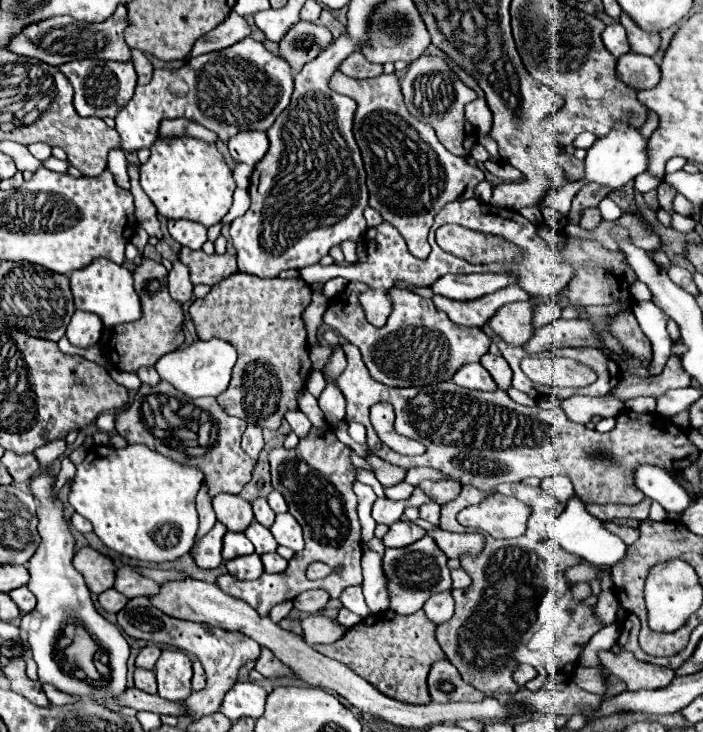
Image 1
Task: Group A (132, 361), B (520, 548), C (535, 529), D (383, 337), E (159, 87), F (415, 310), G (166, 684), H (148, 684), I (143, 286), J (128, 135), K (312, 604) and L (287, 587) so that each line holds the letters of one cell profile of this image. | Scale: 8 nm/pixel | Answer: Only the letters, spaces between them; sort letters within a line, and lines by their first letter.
A I
B C
D F
E J
G
H
K
L

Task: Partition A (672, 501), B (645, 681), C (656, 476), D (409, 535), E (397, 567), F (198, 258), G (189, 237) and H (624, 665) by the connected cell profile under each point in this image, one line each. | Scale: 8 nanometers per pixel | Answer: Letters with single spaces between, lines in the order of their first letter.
A C
B H
D
E
F
G

